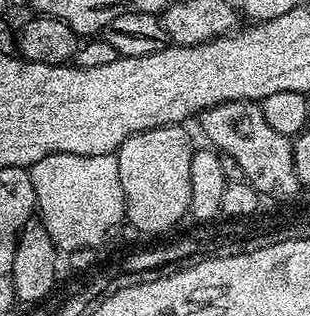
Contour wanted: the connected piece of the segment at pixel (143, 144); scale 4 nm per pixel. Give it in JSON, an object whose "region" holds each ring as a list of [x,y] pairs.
{"region":[[[170,124],[145,130],[133,134],[119,147],[115,161],[121,178],[125,220],[139,232],[167,232],[182,216],[186,217],[190,213],[189,162],[193,162],[193,143],[191,144],[185,129],[186,127]]]}

